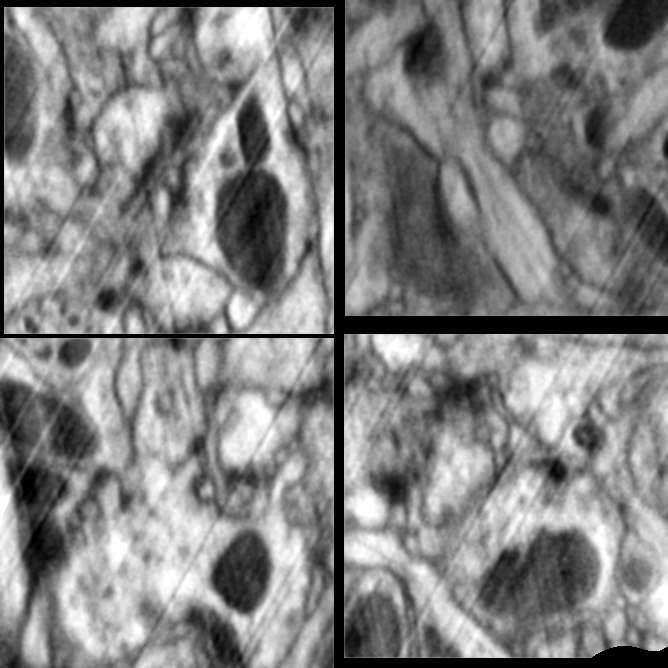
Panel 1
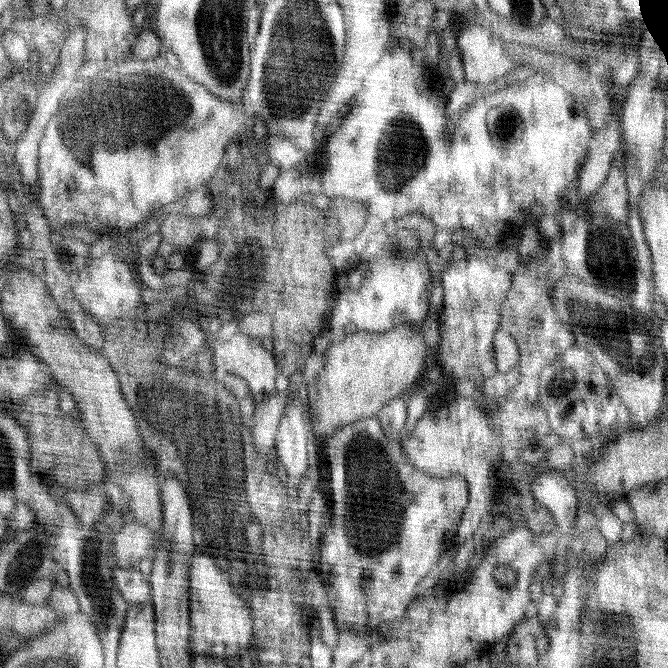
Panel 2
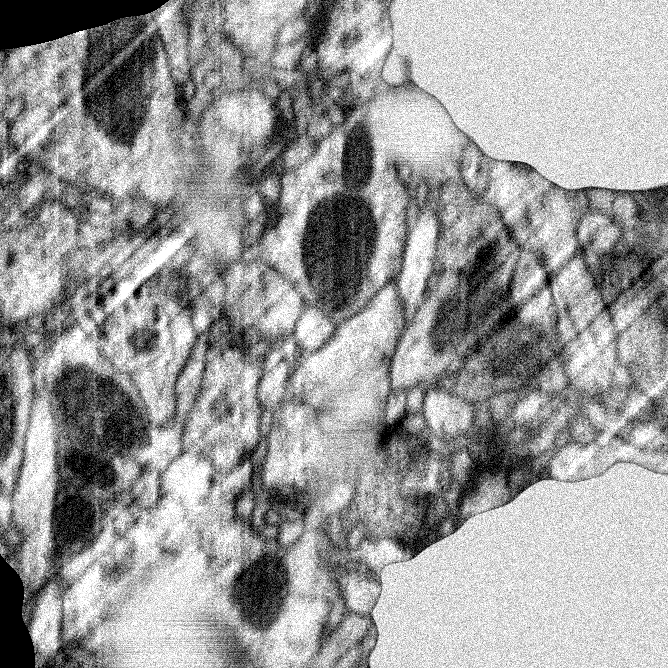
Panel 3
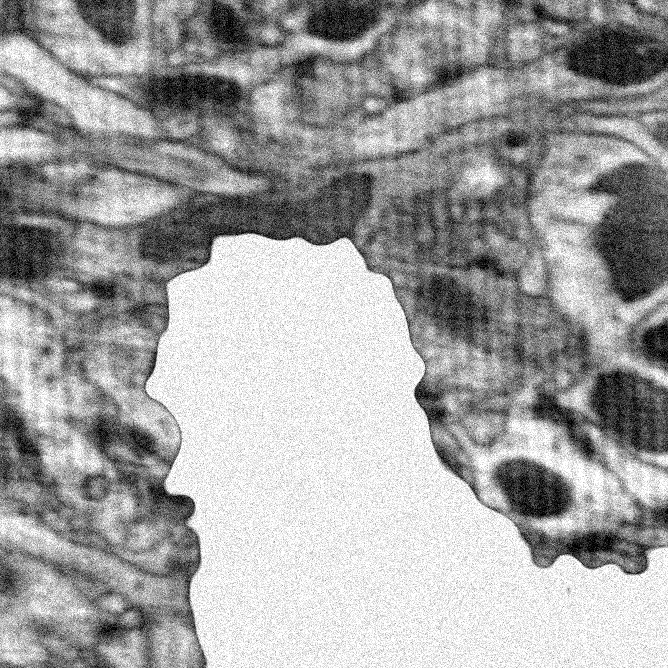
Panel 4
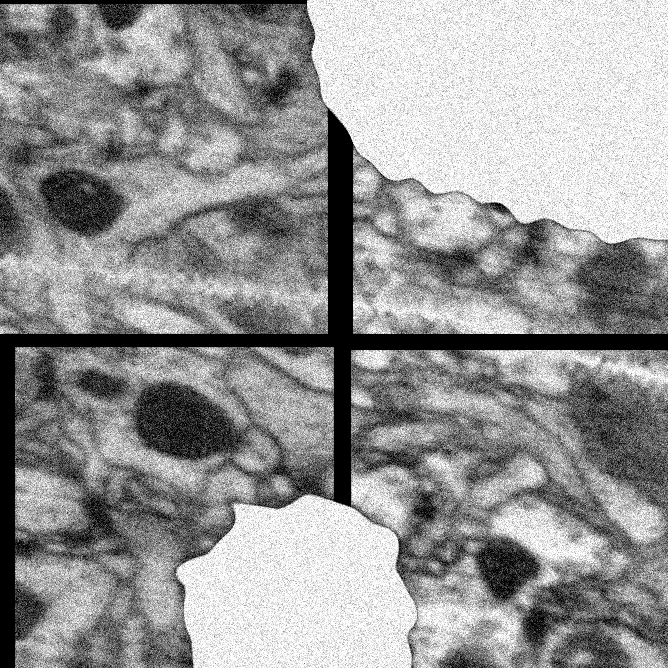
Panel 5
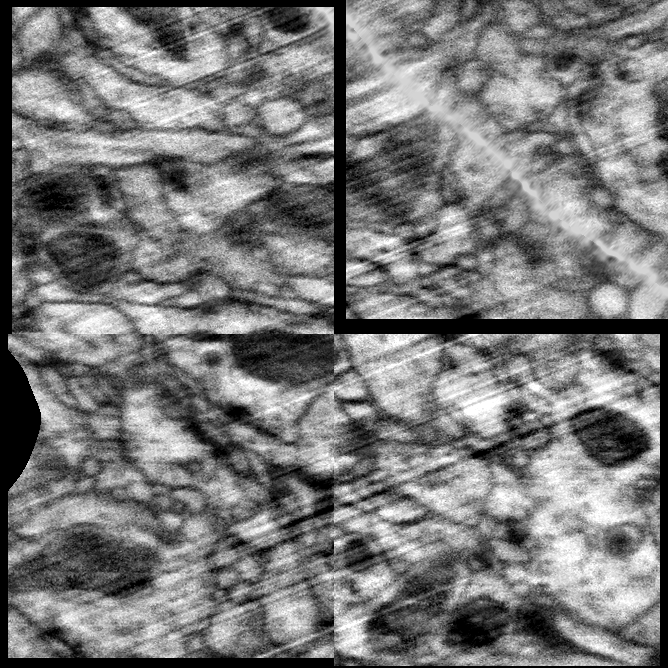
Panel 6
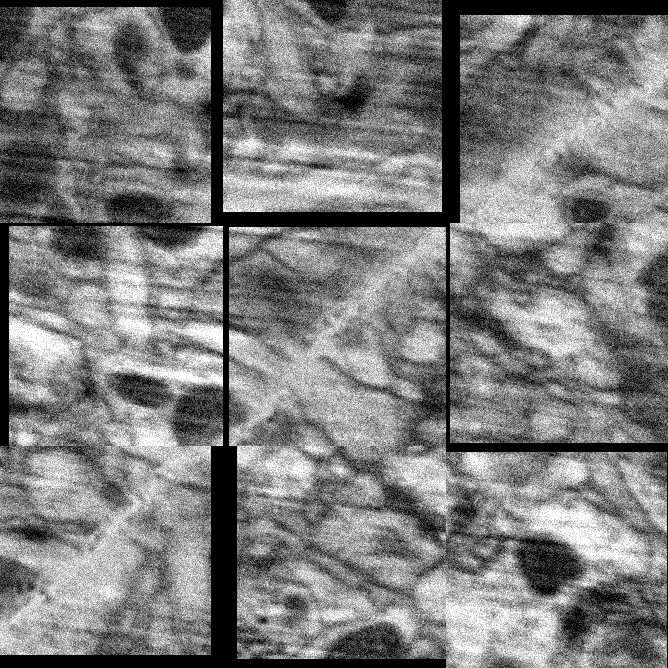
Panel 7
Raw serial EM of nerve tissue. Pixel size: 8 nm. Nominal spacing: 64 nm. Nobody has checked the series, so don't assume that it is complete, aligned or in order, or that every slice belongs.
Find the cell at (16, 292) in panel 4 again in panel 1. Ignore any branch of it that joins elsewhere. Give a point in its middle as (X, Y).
(242, 205)

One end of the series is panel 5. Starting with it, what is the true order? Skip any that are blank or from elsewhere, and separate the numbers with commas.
5, 7, 3, 1, 6, 2, 4

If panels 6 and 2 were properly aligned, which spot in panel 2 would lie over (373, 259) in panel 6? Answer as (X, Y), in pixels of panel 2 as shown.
(278, 432)

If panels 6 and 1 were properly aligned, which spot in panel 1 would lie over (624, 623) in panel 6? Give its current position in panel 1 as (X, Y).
(65, 627)

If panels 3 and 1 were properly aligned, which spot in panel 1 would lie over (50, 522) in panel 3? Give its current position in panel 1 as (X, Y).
(19, 546)

